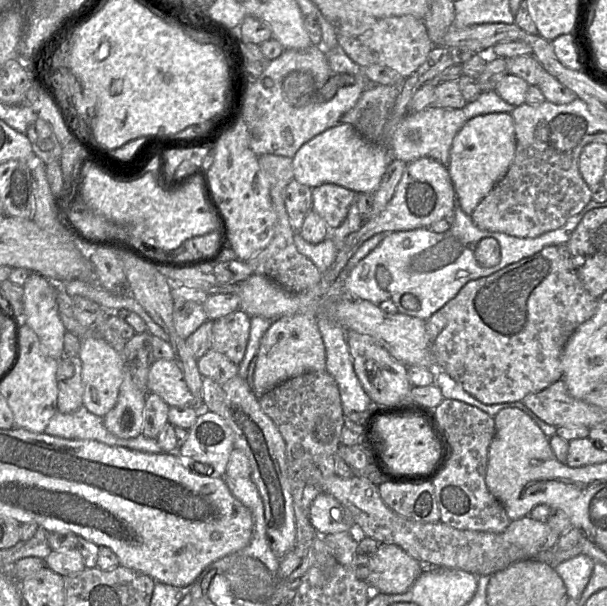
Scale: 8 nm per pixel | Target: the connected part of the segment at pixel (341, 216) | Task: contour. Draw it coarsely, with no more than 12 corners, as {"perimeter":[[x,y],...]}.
{"perimeter":[[332,183],[312,189],[312,210],[330,229],[358,193]]}

